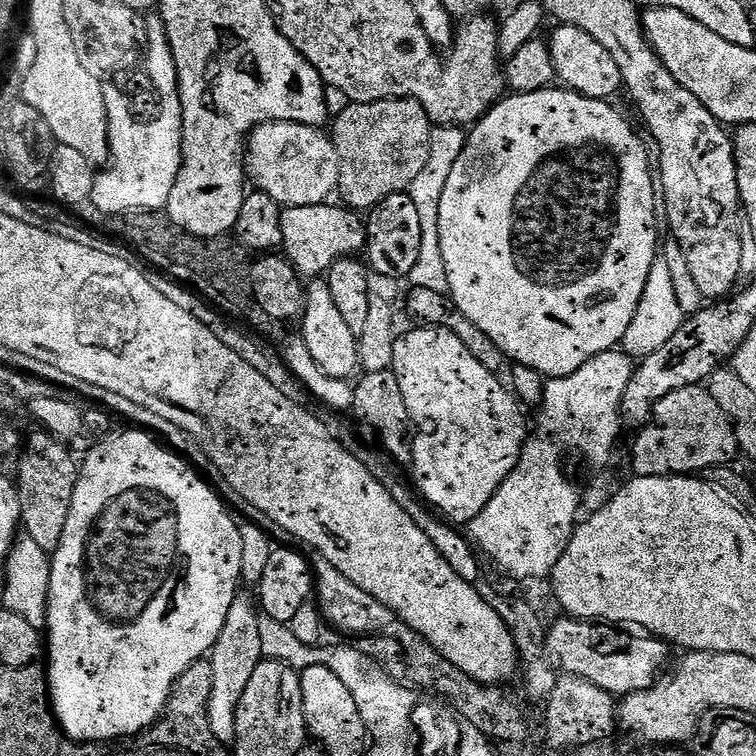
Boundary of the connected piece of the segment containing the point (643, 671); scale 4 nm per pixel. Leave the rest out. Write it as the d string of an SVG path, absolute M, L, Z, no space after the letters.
M560 618L547 629L549 654L561 673L586 678L612 696L623 698L652 687L669 667L670 648L665 641L648 634L631 636L628 632L631 631L610 630L604 622Z

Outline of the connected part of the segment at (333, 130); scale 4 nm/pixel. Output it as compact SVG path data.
M379 100L373 104L348 103L331 121L330 135L338 150L340 187L338 196L349 209L364 214L390 194L407 192L430 158L434 125L416 100Z

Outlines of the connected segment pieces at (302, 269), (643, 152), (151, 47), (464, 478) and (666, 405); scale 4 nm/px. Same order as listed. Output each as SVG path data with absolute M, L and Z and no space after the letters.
M325 202L314 206L284 208L281 211L282 252L301 277L323 277L328 268L334 266L334 262L365 251L368 243L365 221L355 211L339 207L335 208L332 202Z
M563 86L543 88L537 92L505 95L482 119L471 125L466 146L462 150L462 154L458 154L458 162L454 162L454 170L450 170L450 178L446 178L446 187L442 190L442 202L438 202L438 242L442 242L442 258L446 262L447 295L452 303L456 305L457 310L474 327L482 330L482 334L486 334L486 338L490 338L490 342L494 342L494 346L498 346L498 350L502 350L505 357L513 365L521 364L522 366L530 367L531 370L540 372L545 378L574 374L574 370L578 370L578 366L582 366L590 358L594 358L603 352L613 351L621 343L627 327L630 326L630 322L635 316L635 311L638 310L639 303L642 301L643 291L646 289L646 282L650 276L651 267L654 266L658 259L658 249L662 244L662 239L660 240L660 224L656 221L656 212L658 216L658 180L654 175L653 157L652 160L648 157L648 148L644 145L645 137L643 135L640 137L632 129L631 122L614 105L615 103L606 100L586 98L582 94L573 92Z
M156 14L149 15L147 21L146 64L148 60L148 76L156 83L156 92L160 95L160 117L149 124L143 124L136 120L127 98L118 89L109 87L104 93L112 155L107 167L96 176L90 200L92 204L96 203L98 211L117 218L134 212L160 212L167 209L170 190L174 190L182 162L184 123L178 90L178 70L174 66L170 42L166 38L166 26Z
M416 326L413 332L408 332L405 336L404 333L397 335L394 342L394 358L392 359L390 371L398 378L398 387L402 390L402 398L406 398L406 410L410 414L414 425L410 471L412 471L413 478L416 479L416 485L414 485L415 491L441 517L447 518L453 525L471 525L472 519L478 514L482 514L486 502L490 502L490 498L494 498L496 491L506 482L506 478L514 471L520 461L520 455L524 449L524 441L528 438L529 429L527 427L524 428L524 416L520 413L522 408L518 403L517 397L509 391L505 381L504 384L500 381L501 377L497 373L486 370L486 366L482 366L482 362L478 362L478 358L474 358L474 354L470 354L470 350L466 350L466 346L462 346L462 338L458 338L446 328Z
M699 384L666 394L637 436L636 461L631 470L637 476L704 474L708 468L731 465L740 452L735 424L718 406L711 390Z

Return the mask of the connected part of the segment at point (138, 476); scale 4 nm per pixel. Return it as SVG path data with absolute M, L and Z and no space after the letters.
M109 431L88 449L80 464L80 477L70 506L70 518L66 518L66 530L62 530L62 542L50 556L52 569L48 595L46 671L52 711L56 713L56 722L69 740L120 742L125 738L135 738L145 728L151 728L164 715L178 678L186 674L186 670L190 670L194 662L205 659L211 653L212 647L218 642L218 634L222 634L226 614L230 614L230 606L238 595L236 580L238 584L241 579L242 534L239 523L235 519L232 521L233 513L226 507L215 487L211 483L207 484L187 464L189 461L185 457L177 456L165 448L157 437L147 431L131 431Z

